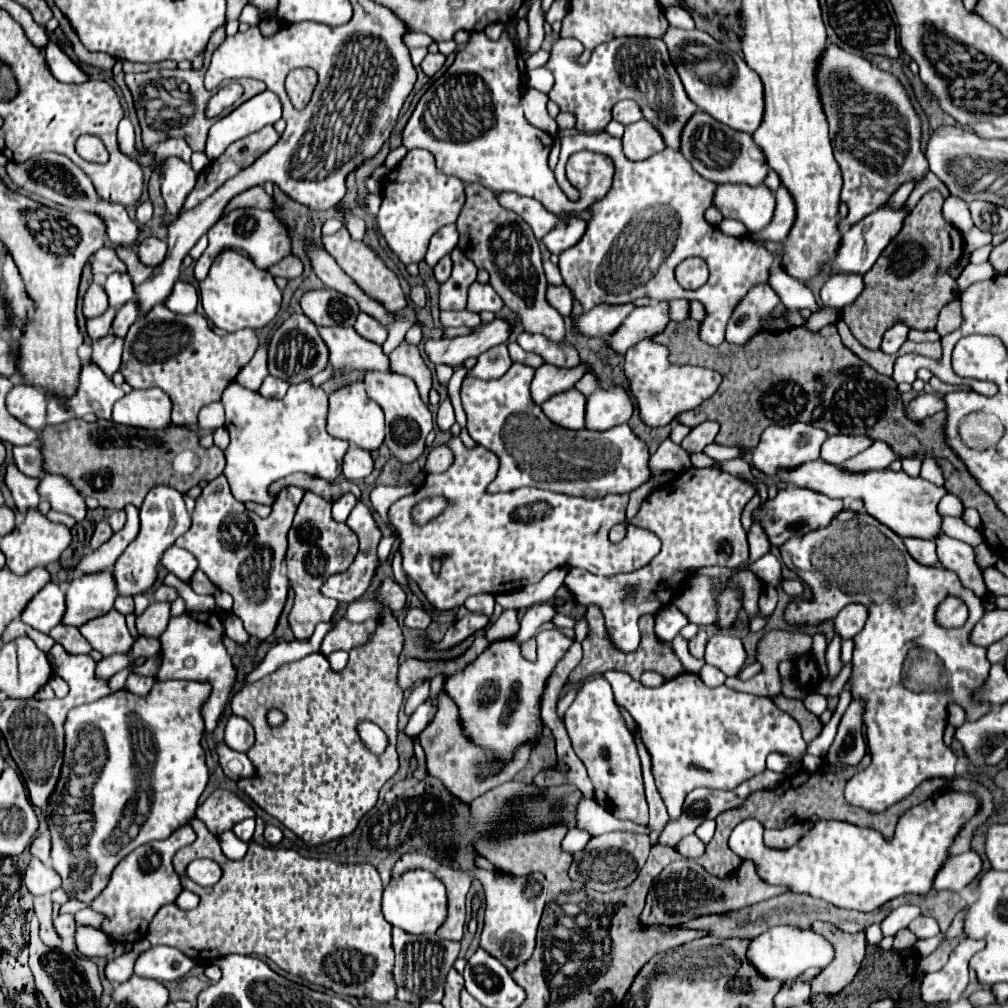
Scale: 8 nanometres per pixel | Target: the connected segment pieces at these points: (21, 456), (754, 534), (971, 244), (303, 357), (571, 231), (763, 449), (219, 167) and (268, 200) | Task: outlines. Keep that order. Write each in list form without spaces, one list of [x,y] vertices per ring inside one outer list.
[[[15,446],[13,448],[13,458],[17,468],[27,474],[39,478],[43,474],[43,454],[39,446]]]
[[[753,522],[749,532],[747,532],[747,542],[749,542],[749,560],[746,565],[753,564],[761,556],[765,556],[771,550],[771,542],[767,540],[767,534],[763,532],[763,526],[759,522]]]
[[[973,227],[971,231],[963,237],[963,248],[967,248],[965,252],[972,253],[973,250],[990,244],[992,242],[991,232],[983,231],[977,227]]]
[[[293,314],[287,318],[269,340],[269,360],[267,368],[271,376],[277,376],[281,380],[287,380],[289,384],[299,384],[321,372],[329,364],[329,352],[325,342],[321,340],[317,326],[305,316],[305,314]]]
[[[571,218],[567,224],[565,224],[565,222],[557,224],[557,228],[551,230],[551,232],[543,238],[543,242],[545,242],[545,246],[549,248],[551,254],[561,254],[561,252],[565,252],[567,248],[575,246],[575,244],[583,238],[583,232],[585,232],[585,230],[587,230],[587,224],[585,224],[583,220]]]
[[[791,424],[791,426],[769,426],[763,434],[761,434],[761,442],[757,444],[757,448],[751,452],[751,464],[761,472],[767,474],[771,478],[777,478],[777,470],[795,470],[797,466],[817,460],[819,458],[819,448],[825,442],[827,432],[823,432],[821,428],[815,428],[811,424]]]
[[[273,126],[261,128],[255,134],[249,134],[247,138],[241,138],[239,142],[233,142],[223,156],[213,160],[201,174],[193,188],[193,192],[185,200],[185,208],[193,208],[199,202],[203,202],[207,196],[211,196],[219,186],[225,184],[225,180],[233,178],[243,168],[251,166],[261,154],[265,154],[275,142],[279,140],[279,134]]]
[[[255,186],[255,188],[249,188],[241,194],[237,194],[229,204],[227,208],[223,210],[223,216],[235,208],[265,208],[265,210],[271,210],[273,208],[273,198],[261,188],[261,186]]]

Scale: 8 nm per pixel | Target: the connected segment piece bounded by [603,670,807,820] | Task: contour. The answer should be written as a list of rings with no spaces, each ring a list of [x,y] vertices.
[[[605,672],[603,678],[611,684],[617,706],[625,708],[637,726],[641,728],[643,742],[653,760],[655,784],[661,792],[661,798],[669,810],[671,820],[681,816],[685,796],[695,788],[713,788],[713,790],[733,790],[741,782],[761,774],[765,770],[765,758],[769,752],[781,752],[789,756],[801,756],[805,752],[805,740],[801,738],[799,724],[785,712],[781,712],[769,698],[759,698],[753,694],[737,692],[727,686],[709,688],[697,674],[683,672],[677,678],[667,680],[659,688],[647,688],[641,682],[633,680],[625,672]]]

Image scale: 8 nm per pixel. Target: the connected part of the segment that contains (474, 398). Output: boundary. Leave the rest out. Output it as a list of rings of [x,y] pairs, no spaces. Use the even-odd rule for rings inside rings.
[[[515,362],[509,372],[497,380],[479,380],[467,376],[461,386],[463,408],[467,414],[469,436],[499,458],[497,478],[489,492],[507,492],[523,486],[535,486],[551,492],[583,498],[603,498],[607,494],[631,492],[651,476],[647,468],[649,450],[627,424],[605,432],[567,430],[553,424],[531,400],[529,384],[535,368]]]

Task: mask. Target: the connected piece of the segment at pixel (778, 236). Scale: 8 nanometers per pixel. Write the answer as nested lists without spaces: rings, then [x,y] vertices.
[[[779,186],[779,190],[775,192],[775,216],[771,220],[771,224],[763,230],[759,230],[757,234],[747,232],[747,238],[751,240],[751,236],[763,236],[763,240],[775,240],[775,242],[783,242],[793,226],[795,220],[795,204],[791,194],[787,192],[787,188]]]

